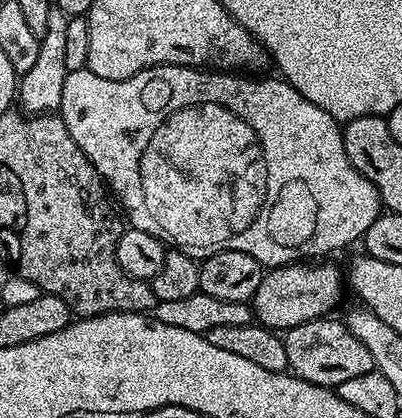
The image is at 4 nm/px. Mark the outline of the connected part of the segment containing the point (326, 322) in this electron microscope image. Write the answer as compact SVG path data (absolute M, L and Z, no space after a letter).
M334 316L313 318L304 324L296 324L291 330L285 331L282 343L284 352L288 352L289 373L317 386L337 388L344 384L344 380L352 380L352 376L364 376L374 369L368 348L364 348L364 344L352 336L345 321L338 319L337 322Z

